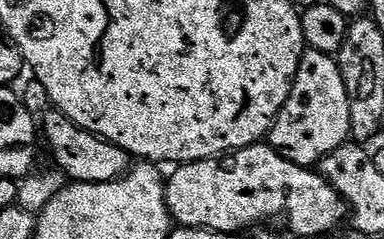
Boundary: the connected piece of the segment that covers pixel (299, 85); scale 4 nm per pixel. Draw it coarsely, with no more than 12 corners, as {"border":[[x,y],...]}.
{"border":[[303,52],[270,147],[308,168],[347,143],[337,59]]}

